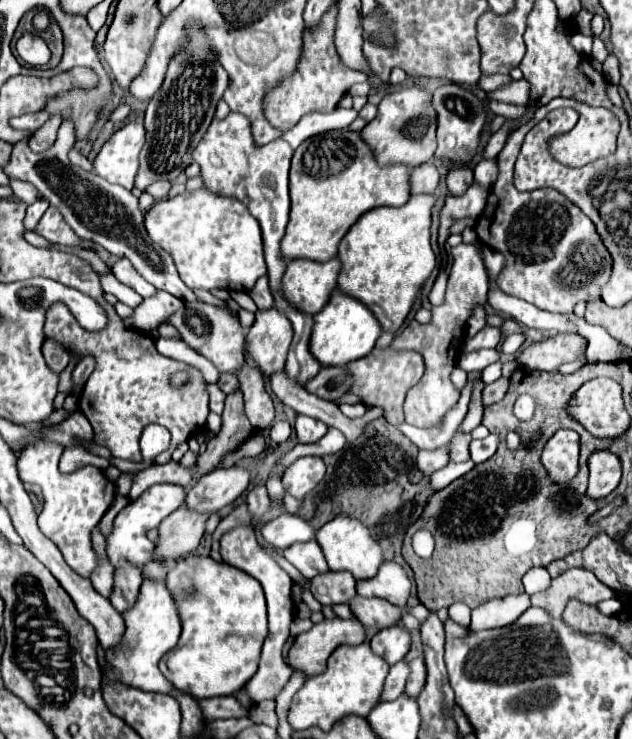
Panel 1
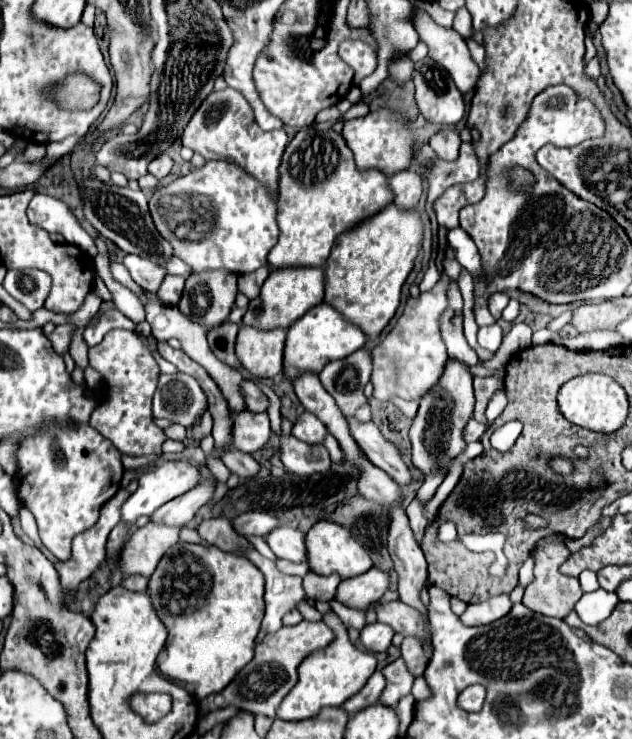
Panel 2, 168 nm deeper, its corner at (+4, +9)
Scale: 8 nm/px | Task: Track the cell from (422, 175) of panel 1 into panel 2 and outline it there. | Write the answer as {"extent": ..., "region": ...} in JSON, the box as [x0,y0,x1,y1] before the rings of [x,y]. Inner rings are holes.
{"extent":[390,168,422,208],"region":[[[412,168],[396,172],[390,178],[390,188],[394,192],[394,204],[400,208],[414,208],[422,196],[422,178],[414,174]]]}

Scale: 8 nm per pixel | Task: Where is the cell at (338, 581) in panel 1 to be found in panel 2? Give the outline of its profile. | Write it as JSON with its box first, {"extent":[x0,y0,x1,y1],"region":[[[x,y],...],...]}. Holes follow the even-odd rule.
{"extent":[304,572,342,600],"region":[[[308,572],[304,576],[304,590],[306,596],[312,600],[332,600],[336,598],[336,588],[342,582],[342,578],[338,578],[338,574],[330,574],[330,576],[320,576],[314,572]]]}

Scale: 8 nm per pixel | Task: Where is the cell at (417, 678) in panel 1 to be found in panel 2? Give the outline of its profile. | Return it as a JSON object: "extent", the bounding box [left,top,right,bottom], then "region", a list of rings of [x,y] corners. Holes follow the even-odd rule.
{"extent":[380,658,414,706],"region":[[[404,658],[394,660],[382,672],[386,676],[386,690],[382,692],[380,702],[386,702],[386,706],[394,706],[394,704],[398,704],[398,700],[402,696],[410,694],[412,684],[414,684],[414,676],[410,674]]]}

